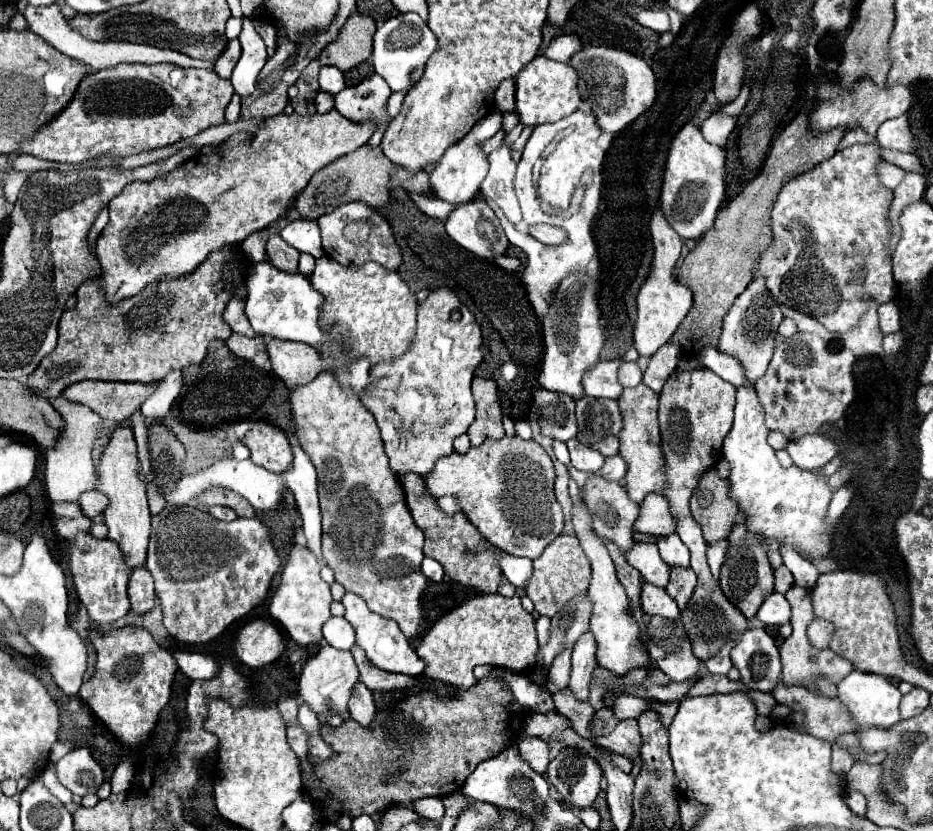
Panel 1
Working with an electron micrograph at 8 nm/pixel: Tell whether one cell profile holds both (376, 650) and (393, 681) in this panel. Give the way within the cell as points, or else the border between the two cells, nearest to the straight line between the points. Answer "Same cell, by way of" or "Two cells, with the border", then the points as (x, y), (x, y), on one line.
Two cells, with the border (356, 643), (364, 650), (364, 655), (367, 655), (367, 658), (377, 668), (385, 672), (399, 673), (400, 675), (412, 676), (417, 679)

